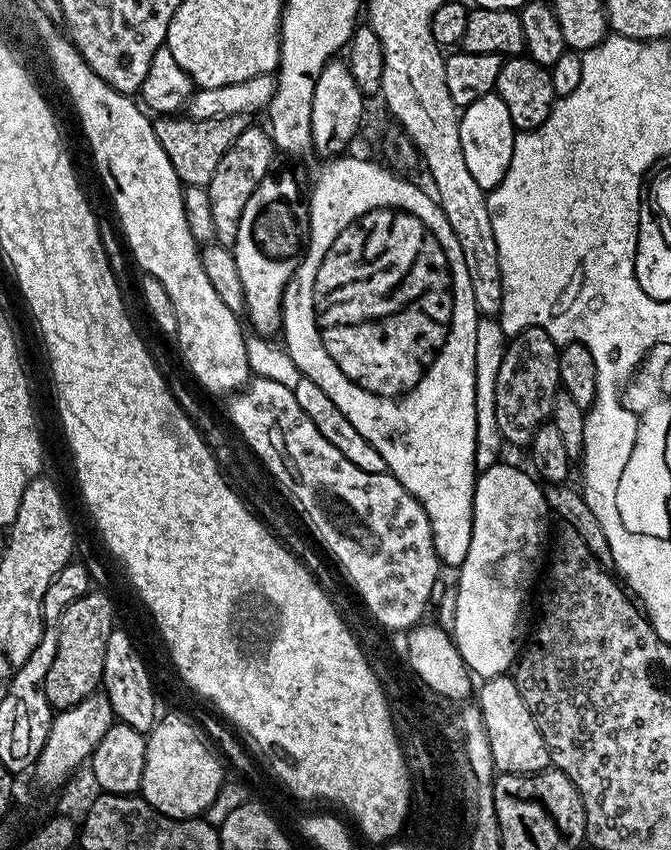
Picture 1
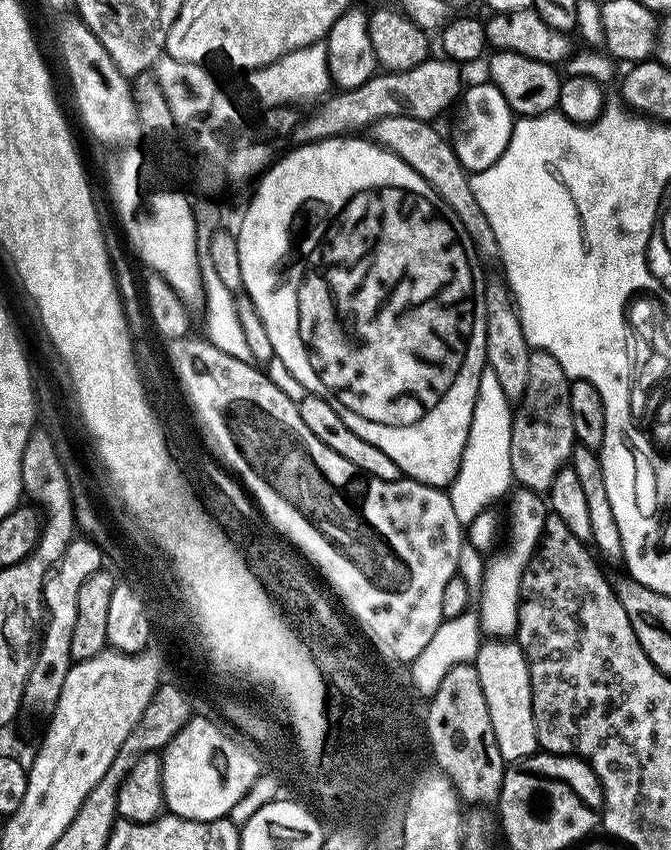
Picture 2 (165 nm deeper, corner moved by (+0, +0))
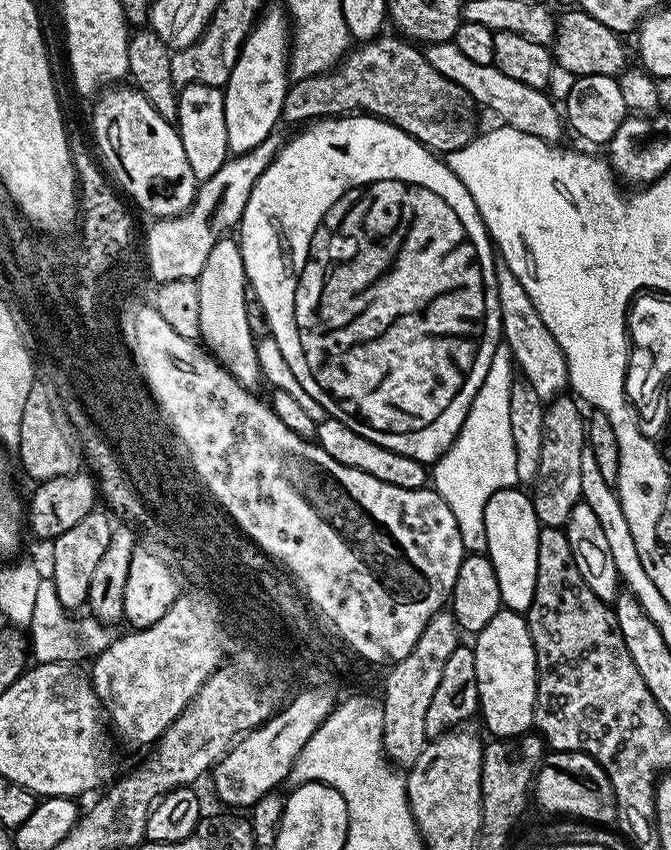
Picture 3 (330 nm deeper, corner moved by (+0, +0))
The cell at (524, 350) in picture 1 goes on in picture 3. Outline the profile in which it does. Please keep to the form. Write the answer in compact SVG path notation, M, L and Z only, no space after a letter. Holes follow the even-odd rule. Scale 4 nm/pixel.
M561 394L547 405L544 414L542 462L538 462L538 474L531 485L530 495L536 516L546 528L563 528L570 518L570 510L574 510L574 506L582 500L582 454L586 451L586 416L585 413L580 413L579 407L581 405L571 395Z

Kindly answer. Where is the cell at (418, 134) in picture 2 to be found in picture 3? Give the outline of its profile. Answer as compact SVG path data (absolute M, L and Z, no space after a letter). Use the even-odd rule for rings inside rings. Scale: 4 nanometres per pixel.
M503 262L496 265L496 285L498 286L498 306L500 307L500 330L503 343L512 351L515 367L522 378L534 391L538 398L551 402L569 387L568 367L562 346L550 334L546 322L542 322L542 314L530 302L530 294L526 294L526 286L518 282L516 275Z

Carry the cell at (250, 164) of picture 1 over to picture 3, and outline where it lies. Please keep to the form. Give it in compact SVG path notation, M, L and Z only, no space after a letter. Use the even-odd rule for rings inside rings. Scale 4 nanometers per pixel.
M396 34L388 35L357 43L327 72L289 83L282 102L283 119L296 124L299 120L335 118L359 110L390 121L437 154L465 148L477 135L476 101L458 82L450 82L450 78L434 70L427 55L415 43Z

